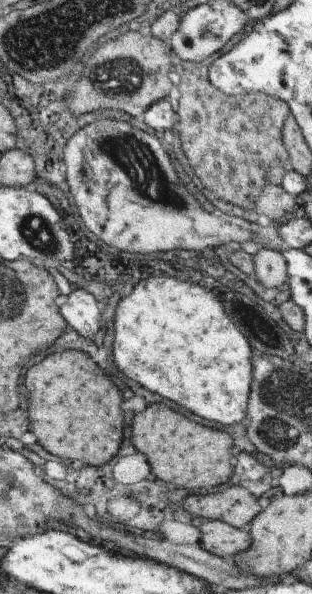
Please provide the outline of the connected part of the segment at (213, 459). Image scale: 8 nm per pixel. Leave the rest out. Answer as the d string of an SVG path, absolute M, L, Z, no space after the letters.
M150 404L144 412L136 414L132 426L132 442L146 456L152 472L176 486L198 490L198 488L214 489L228 482L233 473L230 464L230 448L234 446L232 436L198 424L184 414L160 404Z

